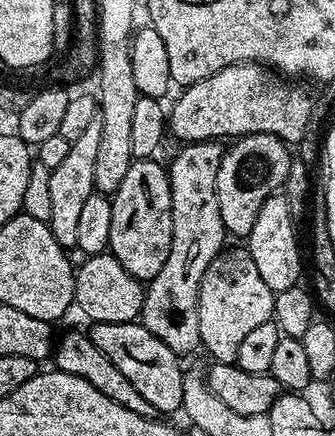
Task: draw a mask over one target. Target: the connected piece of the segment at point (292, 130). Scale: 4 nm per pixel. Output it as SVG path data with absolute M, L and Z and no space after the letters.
M254 60L226 66L210 74L210 78L202 78L198 82L187 85L181 92L184 93L173 102L172 108L170 104L168 132L176 135L184 144L199 144L202 140L220 142L225 139L223 136L235 138L248 136L252 132L269 132L289 146L298 146L309 130L313 93L308 93L300 82L289 82L283 75Z

